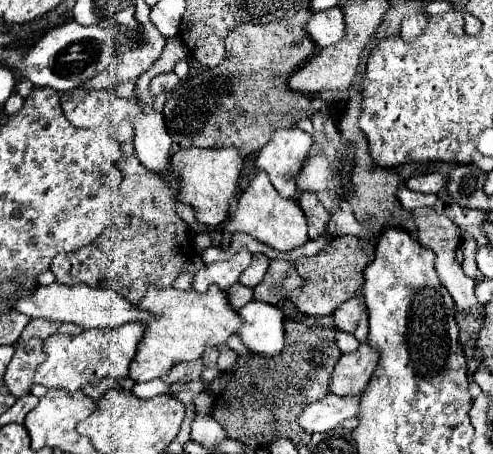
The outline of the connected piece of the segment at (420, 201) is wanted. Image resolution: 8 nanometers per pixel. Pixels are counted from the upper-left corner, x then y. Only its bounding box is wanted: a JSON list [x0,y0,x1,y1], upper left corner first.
[398,186,438,210]

